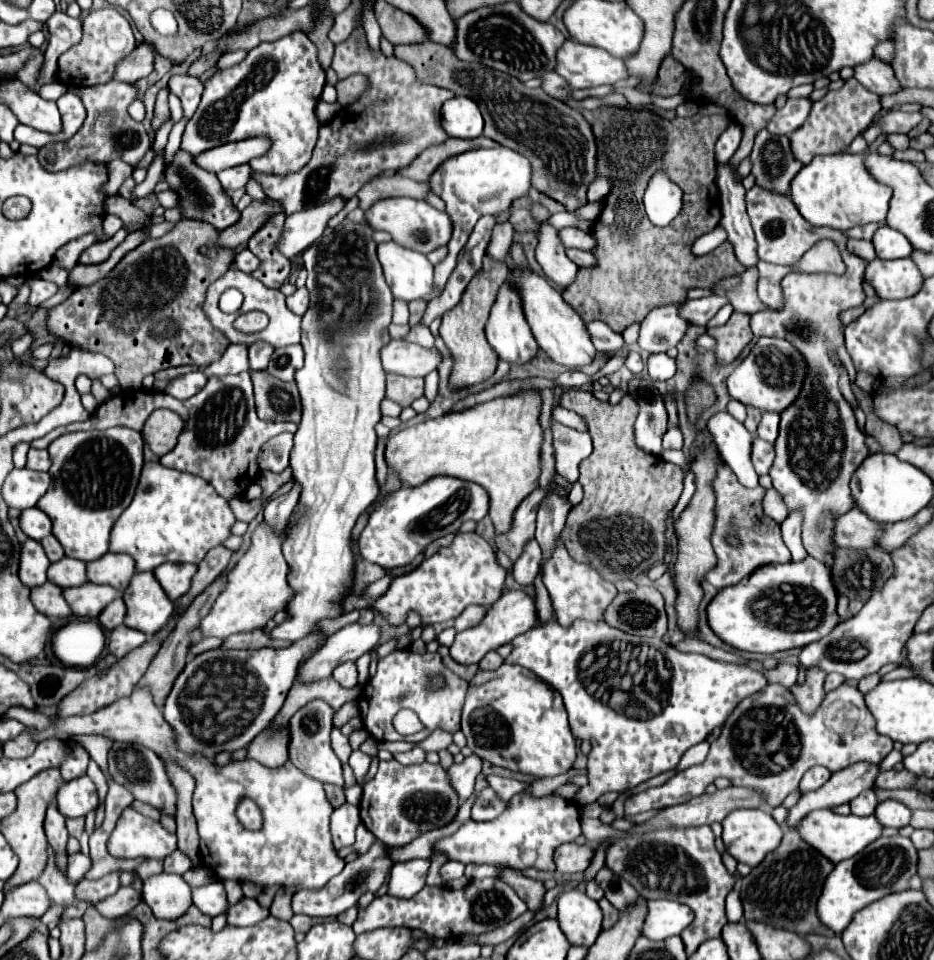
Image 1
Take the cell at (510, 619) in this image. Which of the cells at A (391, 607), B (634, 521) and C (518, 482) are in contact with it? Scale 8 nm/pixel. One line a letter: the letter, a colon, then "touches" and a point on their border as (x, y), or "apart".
A: touches (496, 600)
B: apart
C: apart

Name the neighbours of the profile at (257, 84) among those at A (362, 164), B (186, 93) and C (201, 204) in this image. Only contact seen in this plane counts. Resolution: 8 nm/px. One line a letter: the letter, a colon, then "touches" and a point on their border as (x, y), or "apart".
A: touches (298, 168)
B: touches (200, 99)
C: touches (187, 152)

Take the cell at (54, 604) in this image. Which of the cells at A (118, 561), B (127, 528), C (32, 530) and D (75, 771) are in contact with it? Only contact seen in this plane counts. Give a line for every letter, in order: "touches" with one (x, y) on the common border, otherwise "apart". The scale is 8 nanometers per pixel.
A: apart
B: apart
C: apart
D: apart

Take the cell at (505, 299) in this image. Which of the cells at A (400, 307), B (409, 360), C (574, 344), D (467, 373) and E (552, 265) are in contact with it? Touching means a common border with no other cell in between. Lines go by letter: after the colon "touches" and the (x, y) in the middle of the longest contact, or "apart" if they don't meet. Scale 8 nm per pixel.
A: apart
B: apart
C: touches (524, 314)
D: touches (487, 319)
E: apart

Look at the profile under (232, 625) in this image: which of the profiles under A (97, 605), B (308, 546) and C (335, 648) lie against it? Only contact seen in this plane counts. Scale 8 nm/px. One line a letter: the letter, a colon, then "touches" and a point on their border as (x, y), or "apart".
A: apart
B: touches (287, 561)
C: apart

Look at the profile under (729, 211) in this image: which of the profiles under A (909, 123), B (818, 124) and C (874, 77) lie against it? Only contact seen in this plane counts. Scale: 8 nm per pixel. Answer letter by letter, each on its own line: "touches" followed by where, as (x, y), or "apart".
A: apart
B: apart
C: apart

